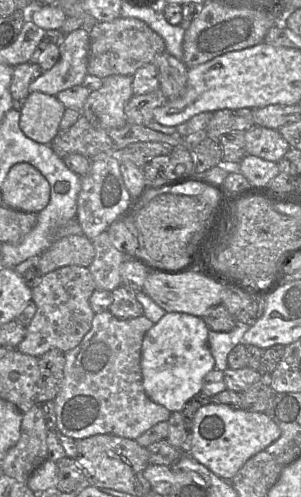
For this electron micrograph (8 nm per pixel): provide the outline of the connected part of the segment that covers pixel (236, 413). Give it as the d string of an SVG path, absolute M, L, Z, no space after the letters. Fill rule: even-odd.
M224 404L201 407L192 421L192 448L189 456L215 475L231 481L243 465L281 435L278 425L265 412L248 412Z

